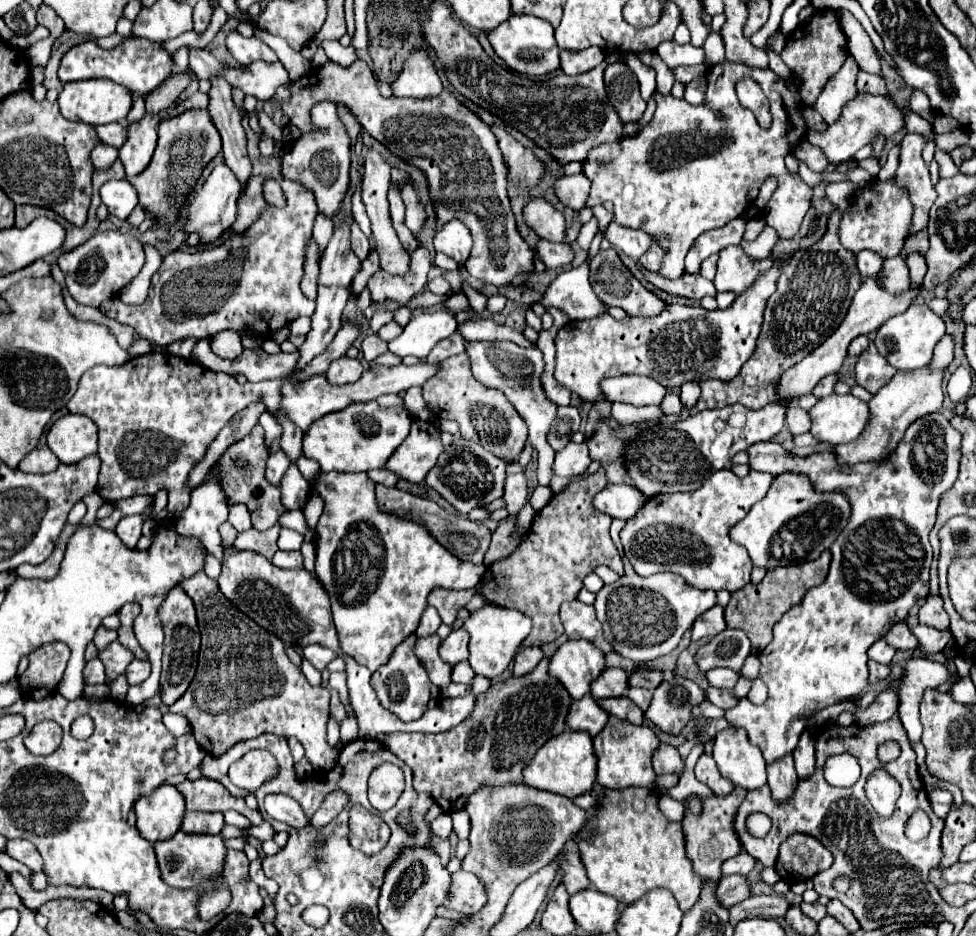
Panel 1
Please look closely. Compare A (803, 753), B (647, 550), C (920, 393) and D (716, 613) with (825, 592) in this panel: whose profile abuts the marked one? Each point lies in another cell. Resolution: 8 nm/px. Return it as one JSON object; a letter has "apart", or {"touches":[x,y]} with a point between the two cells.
{"A":{"touches":[798,742]},"B":{"touches":[763,471]},"C":{"touches":[891,453]},"D":"apart"}

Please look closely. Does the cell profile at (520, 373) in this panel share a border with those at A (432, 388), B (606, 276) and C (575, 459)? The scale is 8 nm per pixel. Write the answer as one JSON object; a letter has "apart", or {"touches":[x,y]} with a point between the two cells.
{"A":{"touches":[501,392]},"B":"apart","C":{"touches":[552,463]}}

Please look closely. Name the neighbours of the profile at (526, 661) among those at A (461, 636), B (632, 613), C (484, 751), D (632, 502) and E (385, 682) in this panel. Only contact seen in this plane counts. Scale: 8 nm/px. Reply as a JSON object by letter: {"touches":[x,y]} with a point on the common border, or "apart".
{"A":"apart","B":"apart","C":{"touches":[529,671]},"D":"apart","E":"apart"}

